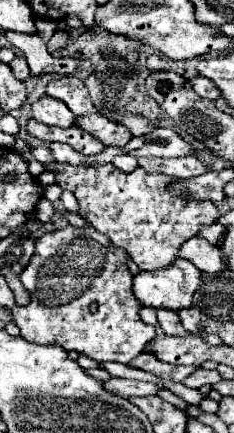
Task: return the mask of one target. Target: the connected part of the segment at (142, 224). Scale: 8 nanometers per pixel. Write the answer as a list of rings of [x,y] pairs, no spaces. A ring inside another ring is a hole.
[[[44,164],[46,170],[56,172],[56,184],[70,190],[80,204],[80,216],[88,220],[92,228],[106,234],[114,246],[124,248],[132,260],[140,266],[140,270],[158,270],[168,266],[178,258],[178,246],[186,242],[188,238],[196,236],[200,226],[210,226],[216,222],[218,208],[212,202],[198,202],[198,200],[186,200],[178,196],[170,196],[164,188],[174,178],[164,174],[148,174],[142,168],[136,168],[134,172],[122,172],[118,168],[112,168],[112,164],[102,166],[70,166],[70,164]]]

